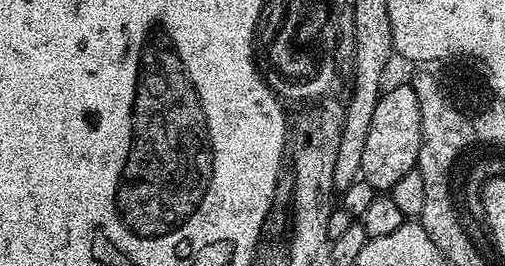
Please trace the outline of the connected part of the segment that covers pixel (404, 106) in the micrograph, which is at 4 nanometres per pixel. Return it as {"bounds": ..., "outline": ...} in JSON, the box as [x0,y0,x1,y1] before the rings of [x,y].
{"bounds":[361,82,421,194],"outline":[[[404,82],[396,88],[388,87],[380,95],[377,110],[373,110],[373,123],[365,137],[365,150],[361,154],[362,183],[375,188],[376,193],[387,194],[405,174],[416,171],[421,150],[421,106],[417,106],[417,94],[413,94],[410,83]]]}

